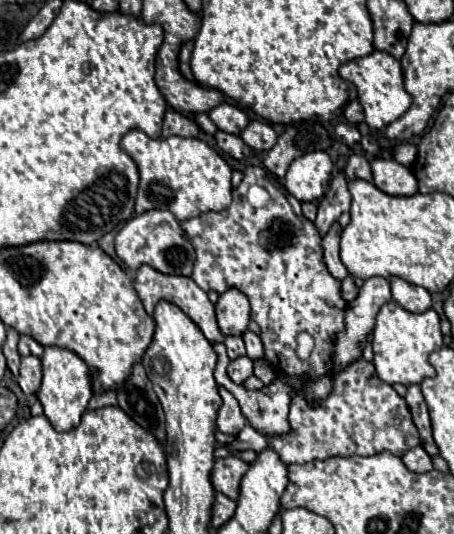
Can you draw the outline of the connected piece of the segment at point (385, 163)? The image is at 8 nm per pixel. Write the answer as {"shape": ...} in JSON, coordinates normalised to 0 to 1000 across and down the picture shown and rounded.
{"shape":[[[828,294],[819,301],[819,328],[824,328],[824,346],[855,365],[912,365],[912,361],[921,361],[916,331],[903,324],[899,313],[872,305],[868,298]]]}

